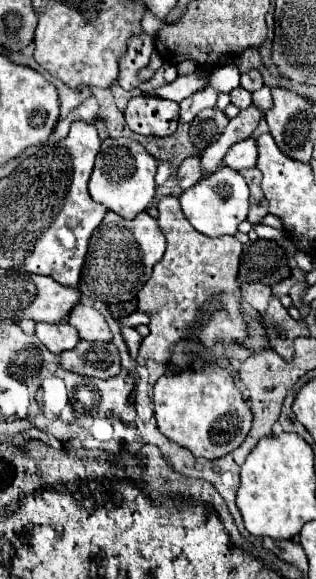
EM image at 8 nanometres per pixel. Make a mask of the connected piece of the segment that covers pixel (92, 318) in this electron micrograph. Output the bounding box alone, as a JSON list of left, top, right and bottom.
[67,302,111,342]

